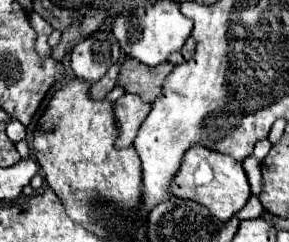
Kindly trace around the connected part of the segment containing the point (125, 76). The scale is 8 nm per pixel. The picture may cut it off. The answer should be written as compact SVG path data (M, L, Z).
M126 59L118 73L118 85L126 93L136 93L144 101L152 103L160 91L168 73L174 69L172 63L160 63L158 67L148 67L136 59Z

